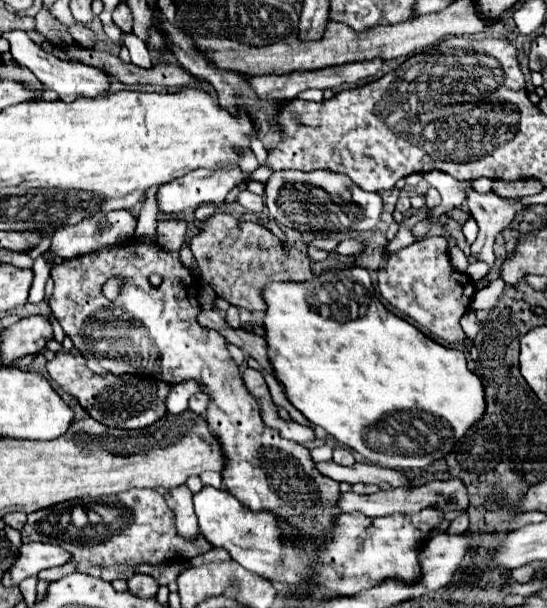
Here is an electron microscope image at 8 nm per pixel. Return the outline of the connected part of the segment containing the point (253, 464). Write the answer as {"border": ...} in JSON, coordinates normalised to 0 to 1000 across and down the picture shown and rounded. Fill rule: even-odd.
{"border":[[[241,391],[219,408],[150,418],[113,434],[102,434],[91,444],[91,454],[99,461],[99,484],[91,490],[95,516],[110,530],[113,543],[132,556],[135,569],[150,576],[154,586],[161,586],[161,605],[168,612],[176,615],[197,615],[197,612],[201,615],[263,615],[285,625],[300,625],[307,632],[325,632],[347,622],[362,625],[362,632],[369,635],[369,645],[377,645],[388,655],[377,674],[380,681],[377,694],[384,701],[384,711],[399,720],[406,747],[410,747],[406,799],[420,813],[428,813],[442,826],[446,836],[461,842],[483,842],[483,839],[501,842],[519,868],[523,862],[534,862],[548,868],[548,878],[556,878],[559,885],[563,878],[592,882],[592,875],[614,865],[607,852],[625,845],[625,839],[618,836],[618,826],[625,816],[622,793],[578,773],[578,760],[567,753],[567,740],[559,734],[516,720],[512,711],[505,711],[501,704],[479,694],[475,668],[464,658],[464,651],[450,641],[439,609],[428,599],[424,586],[417,582],[413,559],[399,546],[377,543],[358,530],[358,520],[366,513],[366,500],[358,493],[362,461],[333,438],[325,414],[303,414],[293,405],[267,405],[256,395]],[[278,447],[296,454],[293,470],[278,470],[271,464],[271,454]],[[205,454],[230,457],[227,480],[219,484],[212,497],[201,497],[186,484],[186,467]],[[260,536],[271,543],[274,556],[249,556]]]}

